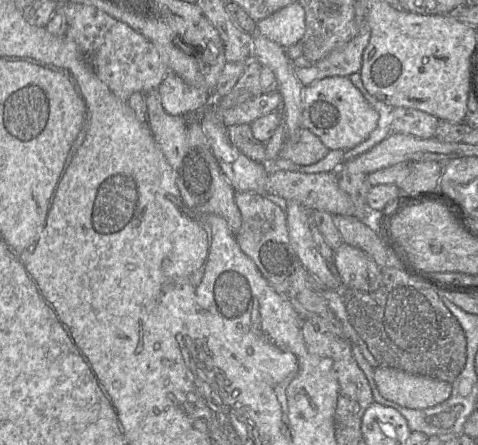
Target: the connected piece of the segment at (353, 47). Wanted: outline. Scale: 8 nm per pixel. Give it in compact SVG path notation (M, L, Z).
M360 28L358 34L344 46L312 63L309 67L294 68L294 74L303 87L327 77L350 75L360 72L362 57L370 40L369 28Z

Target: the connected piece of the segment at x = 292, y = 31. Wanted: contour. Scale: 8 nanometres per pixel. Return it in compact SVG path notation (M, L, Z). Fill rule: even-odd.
M296 1L256 22L256 32L288 48L299 43L305 32L305 13Z

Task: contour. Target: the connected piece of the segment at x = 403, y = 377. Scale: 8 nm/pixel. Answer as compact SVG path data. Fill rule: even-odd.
M390 367L373 368L373 376L385 399L409 409L431 408L447 400L452 392L452 383Z

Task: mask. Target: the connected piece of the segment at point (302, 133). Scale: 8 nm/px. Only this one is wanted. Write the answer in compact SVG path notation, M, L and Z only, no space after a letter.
M301 127L284 141L278 158L289 160L299 166L307 166L323 159L329 151L316 135Z

